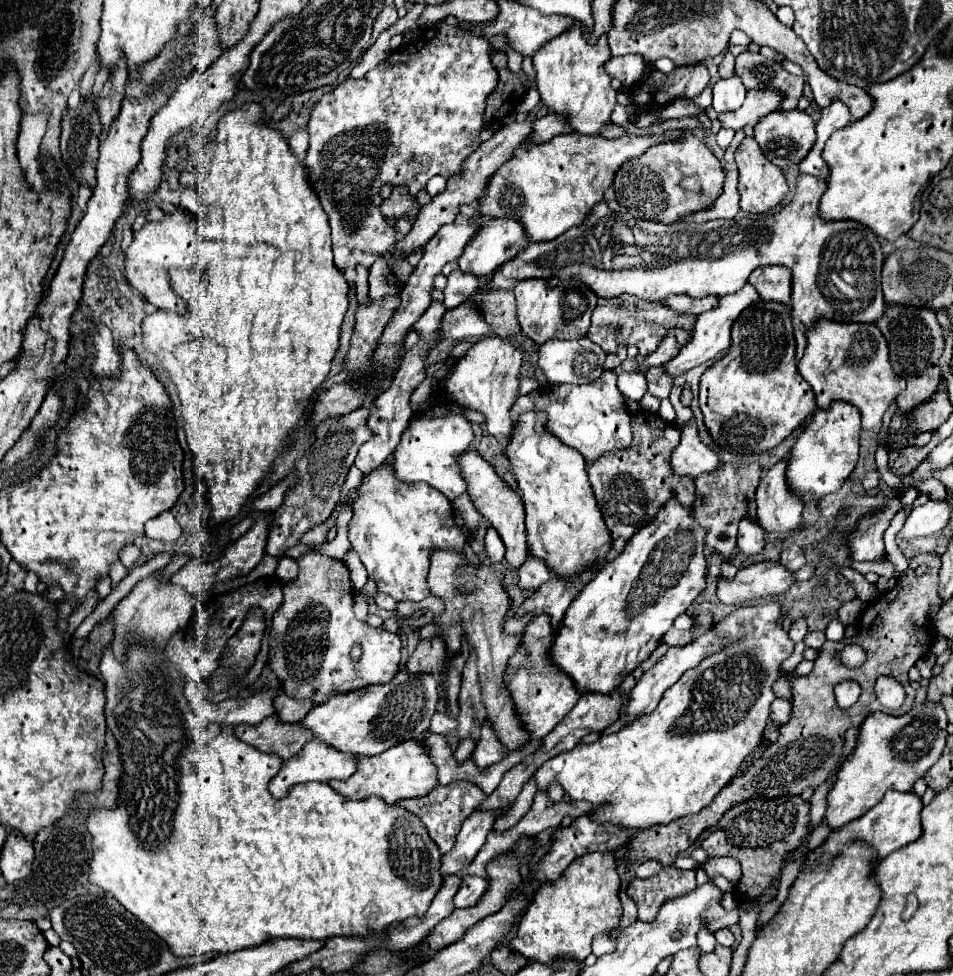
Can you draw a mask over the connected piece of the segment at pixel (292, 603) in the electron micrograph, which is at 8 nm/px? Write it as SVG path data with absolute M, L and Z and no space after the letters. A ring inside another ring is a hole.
M318 552L304 554L298 564L298 578L284 584L284 602L276 610L270 630L270 668L280 680L282 692L318 706L336 694L390 682L400 664L400 636L356 620L354 586L346 564ZM356 644L362 648L358 660L350 656Z

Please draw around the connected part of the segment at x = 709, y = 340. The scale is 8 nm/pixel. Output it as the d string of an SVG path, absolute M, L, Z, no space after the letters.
M746 284L740 292L736 294L728 294L724 298L720 298L720 306L716 310L710 310L710 312L704 312L698 316L698 322L696 322L696 328L694 328L694 336L692 340L688 340L682 350L672 358L668 360L662 368L668 376L672 378L678 378L682 374L686 374L688 370L692 370L694 366L700 366L704 362L710 362L712 358L720 356L720 352L724 352L728 346L730 346L730 332L732 332L732 324L738 320L740 312L744 312L746 308L750 308L752 304L756 304L760 300L756 288L752 284Z

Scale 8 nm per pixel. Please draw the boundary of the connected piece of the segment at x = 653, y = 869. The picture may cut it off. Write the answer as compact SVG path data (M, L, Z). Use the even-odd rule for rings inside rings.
M646 860L644 864L640 864L638 868L636 868L636 877L639 878L649 878L654 876L654 874L658 874L660 872L660 864L658 862L654 862L654 860Z

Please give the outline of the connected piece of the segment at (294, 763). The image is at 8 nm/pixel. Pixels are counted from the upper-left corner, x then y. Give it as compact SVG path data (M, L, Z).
M310 740L308 744L304 744L304 748L296 756L292 756L288 762L282 764L280 772L270 782L270 792L274 798L284 798L294 784L328 782L332 778L338 778L338 780L350 778L356 772L356 768L358 768L356 756L348 756L346 752L336 752L334 748L328 748L326 744L316 744L316 740Z

